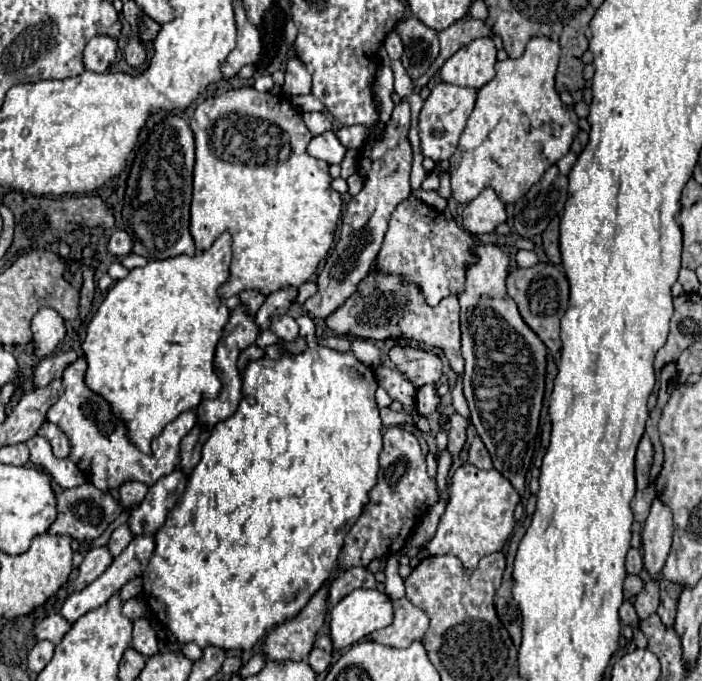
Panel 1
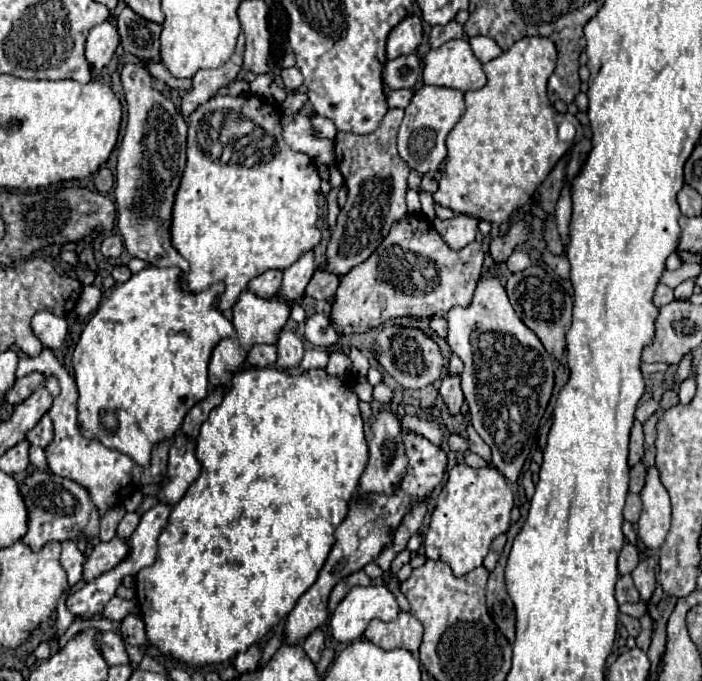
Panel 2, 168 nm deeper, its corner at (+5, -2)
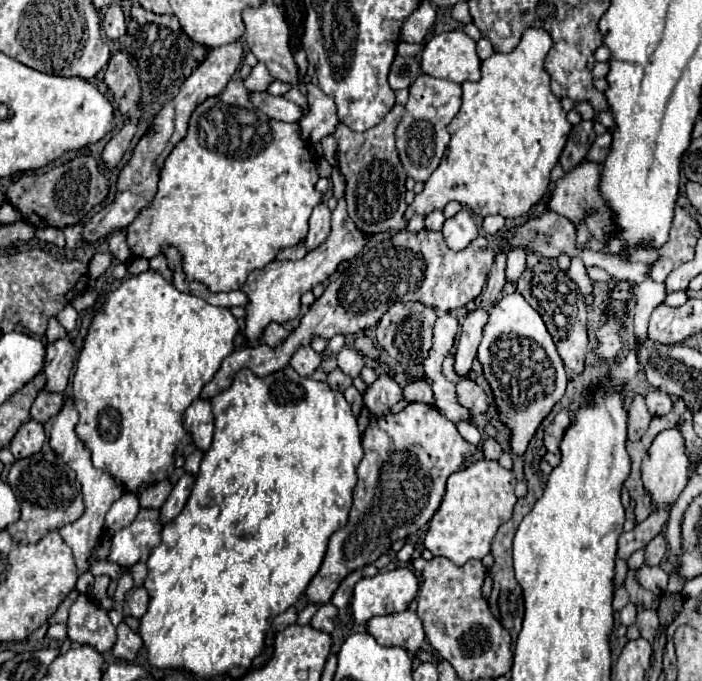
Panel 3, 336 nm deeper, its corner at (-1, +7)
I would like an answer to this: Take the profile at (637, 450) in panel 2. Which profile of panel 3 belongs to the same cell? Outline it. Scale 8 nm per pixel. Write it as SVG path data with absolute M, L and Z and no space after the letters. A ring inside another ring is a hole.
M637 396L631 402L631 406L629 406L627 412L629 412L629 440L637 442L647 432L649 420L651 420L651 414L649 414L649 410L645 406L645 398Z

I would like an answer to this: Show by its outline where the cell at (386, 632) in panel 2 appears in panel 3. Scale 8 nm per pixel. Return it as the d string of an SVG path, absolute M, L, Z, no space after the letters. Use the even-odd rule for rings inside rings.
M413 610L375 616L367 622L369 634L383 646L403 646L415 654L425 642L423 622Z

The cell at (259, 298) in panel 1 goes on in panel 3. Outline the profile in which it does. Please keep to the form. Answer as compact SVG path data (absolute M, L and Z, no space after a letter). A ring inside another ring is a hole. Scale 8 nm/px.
M301 242L301 244L295 246L295 248L281 250L281 252L277 254L277 260L301 260L305 254L307 254L307 250L305 250L305 246L303 246L303 242Z

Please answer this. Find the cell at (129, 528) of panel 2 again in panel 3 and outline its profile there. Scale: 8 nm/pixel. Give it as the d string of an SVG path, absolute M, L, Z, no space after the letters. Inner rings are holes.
M163 480L157 486L147 488L139 496L139 504L141 504L141 508L155 508L157 510L157 508L163 506L163 502L167 500L167 494L169 492L171 492L171 484L169 484L169 480Z

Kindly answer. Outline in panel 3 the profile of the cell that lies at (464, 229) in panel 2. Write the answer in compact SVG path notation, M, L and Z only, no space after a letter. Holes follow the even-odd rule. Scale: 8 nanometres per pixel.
M461 210L453 218L447 218L441 232L451 250L463 250L479 234L477 224L469 210Z

